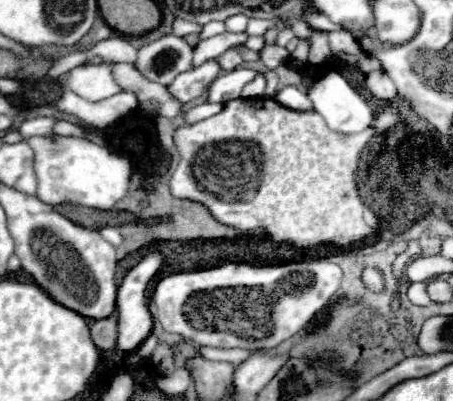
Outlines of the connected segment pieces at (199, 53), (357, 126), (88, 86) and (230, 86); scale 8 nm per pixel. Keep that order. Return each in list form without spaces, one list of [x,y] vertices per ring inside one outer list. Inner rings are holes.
[[[222,33],[222,35],[216,35],[216,37],[210,37],[210,39],[204,39],[200,41],[196,47],[194,47],[194,57],[192,57],[192,65],[198,67],[202,65],[204,61],[208,59],[214,59],[216,55],[222,55],[224,51],[228,51],[230,47],[236,47],[236,45],[242,45],[248,41],[248,33]]]
[[[326,71],[308,91],[308,97],[312,101],[312,107],[316,113],[324,117],[330,129],[338,133],[362,133],[368,127],[374,125],[374,111],[370,117],[370,105],[366,99],[338,73],[338,71]]]
[[[78,65],[66,73],[66,89],[88,99],[102,101],[122,91],[108,65]]]
[[[236,69],[236,71],[220,75],[208,87],[208,101],[210,103],[218,103],[218,101],[238,99],[240,93],[242,93],[242,87],[246,83],[250,83],[256,75],[258,73],[254,69]]]

